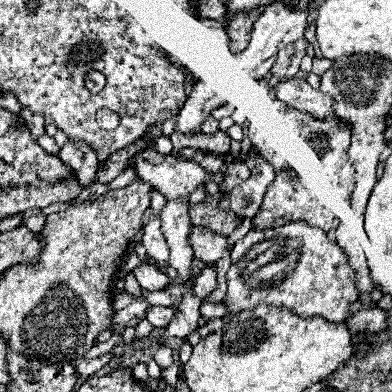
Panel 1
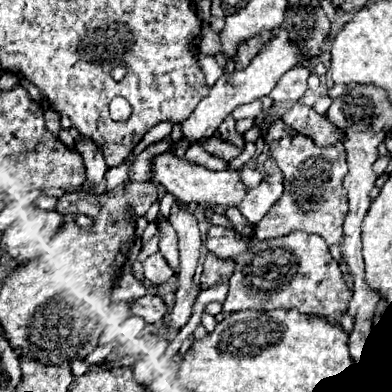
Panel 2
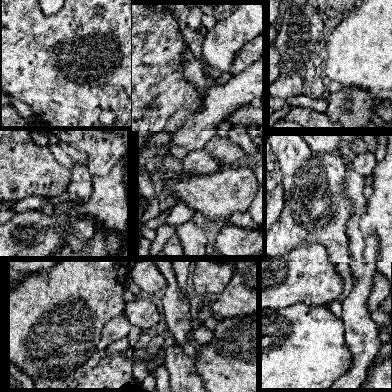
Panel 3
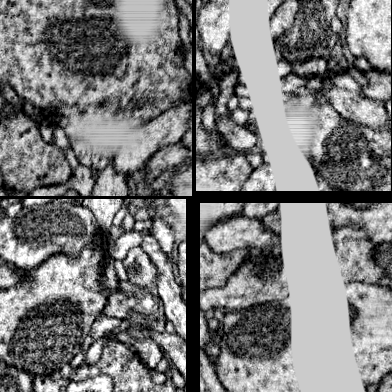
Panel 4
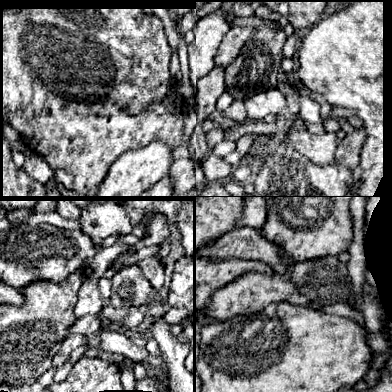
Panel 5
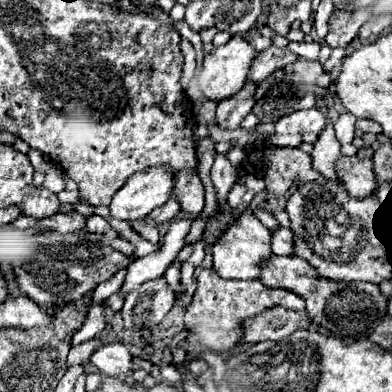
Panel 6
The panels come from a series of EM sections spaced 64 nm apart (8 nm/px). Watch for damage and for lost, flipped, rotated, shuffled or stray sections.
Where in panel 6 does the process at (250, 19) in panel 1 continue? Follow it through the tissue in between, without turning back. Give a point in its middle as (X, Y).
(275, 58)

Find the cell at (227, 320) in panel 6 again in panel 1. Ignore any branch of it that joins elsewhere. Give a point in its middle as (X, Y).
(207, 281)

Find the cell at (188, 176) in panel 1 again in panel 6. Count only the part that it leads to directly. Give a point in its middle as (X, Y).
(239, 255)

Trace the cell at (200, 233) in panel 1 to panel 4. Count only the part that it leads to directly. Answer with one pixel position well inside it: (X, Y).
(229, 236)

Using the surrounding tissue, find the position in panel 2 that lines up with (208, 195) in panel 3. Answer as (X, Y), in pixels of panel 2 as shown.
(204, 192)

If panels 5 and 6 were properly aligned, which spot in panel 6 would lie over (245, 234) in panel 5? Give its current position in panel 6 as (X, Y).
(264, 260)

